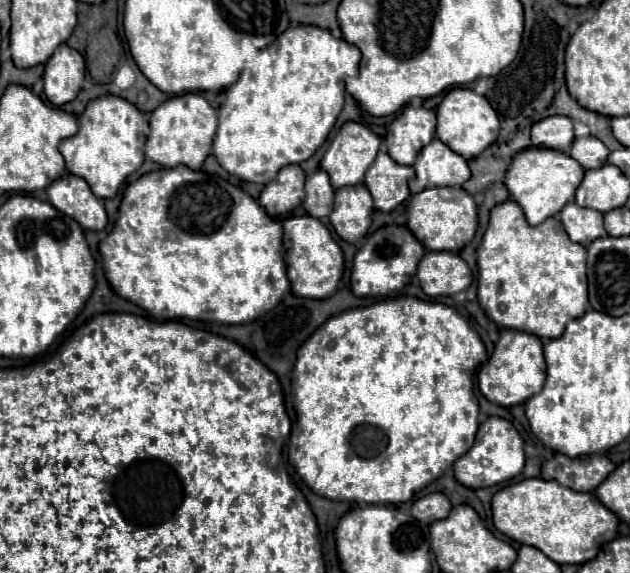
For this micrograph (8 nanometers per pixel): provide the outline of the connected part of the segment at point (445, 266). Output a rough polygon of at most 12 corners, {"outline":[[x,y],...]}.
{"outline":[[426,251],[416,275],[430,297],[454,295],[472,281],[452,251]]}

